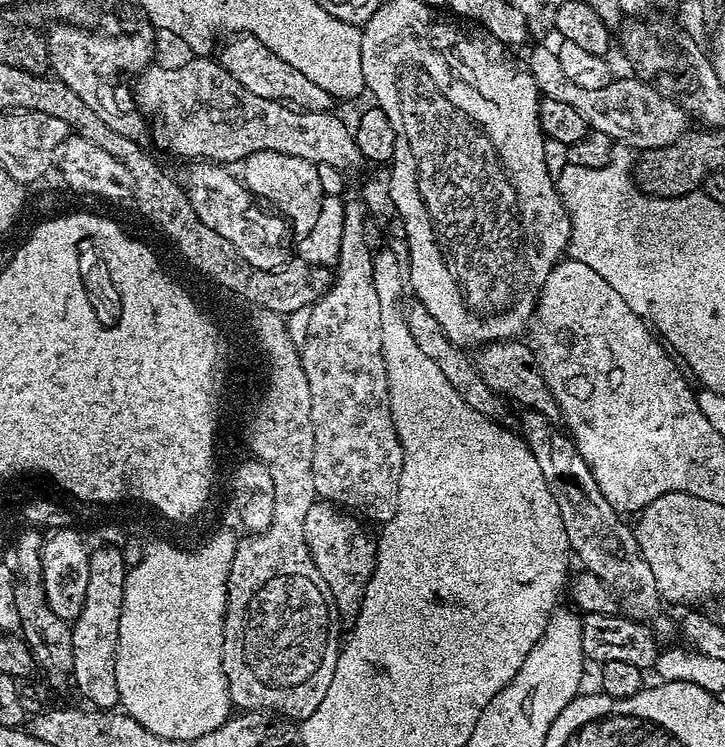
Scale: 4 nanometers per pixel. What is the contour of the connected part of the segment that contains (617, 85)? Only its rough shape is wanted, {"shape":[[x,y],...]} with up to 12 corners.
{"shape":[[555,47],[529,54],[541,97],[574,106],[591,131],[633,150],[689,131],[686,109],[649,81],[585,90]]}

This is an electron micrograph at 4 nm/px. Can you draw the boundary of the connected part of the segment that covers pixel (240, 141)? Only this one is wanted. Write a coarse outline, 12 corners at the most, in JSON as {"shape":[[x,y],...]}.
{"shape":[[212,58],[135,77],[176,156],[365,163],[353,129],[246,86]]}

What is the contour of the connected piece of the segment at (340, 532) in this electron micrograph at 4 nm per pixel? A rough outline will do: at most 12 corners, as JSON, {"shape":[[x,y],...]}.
{"shape":[[317,500],[303,527],[333,607],[360,612],[377,545],[355,515]]}

